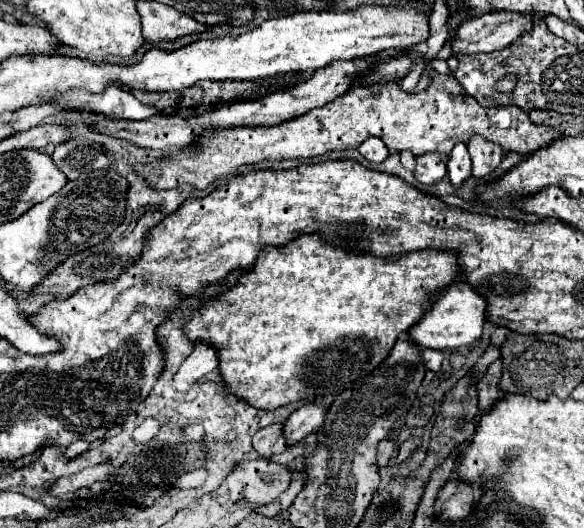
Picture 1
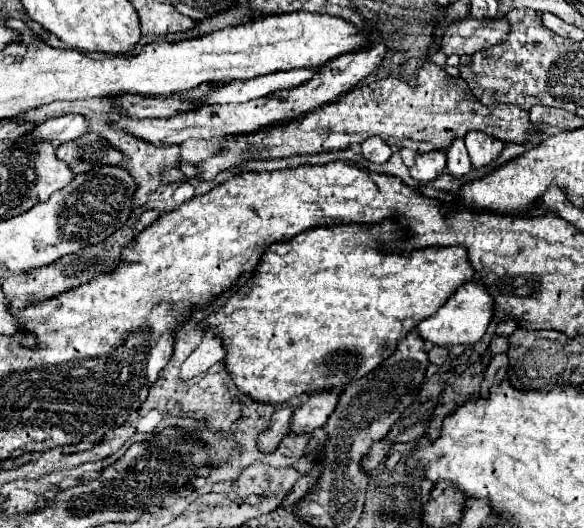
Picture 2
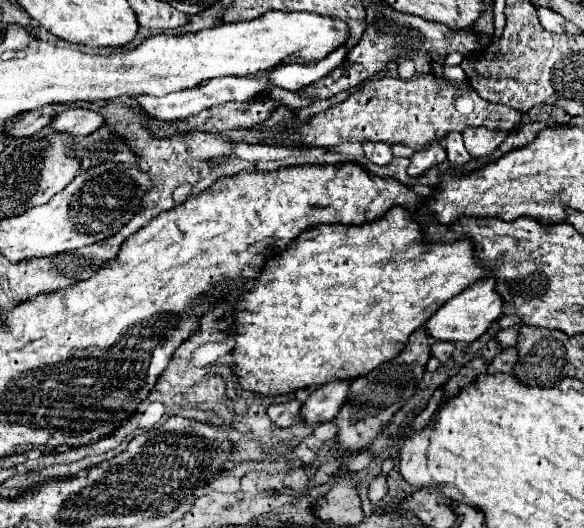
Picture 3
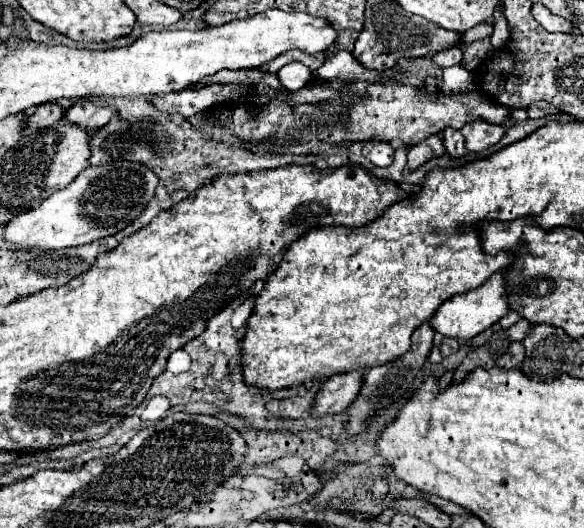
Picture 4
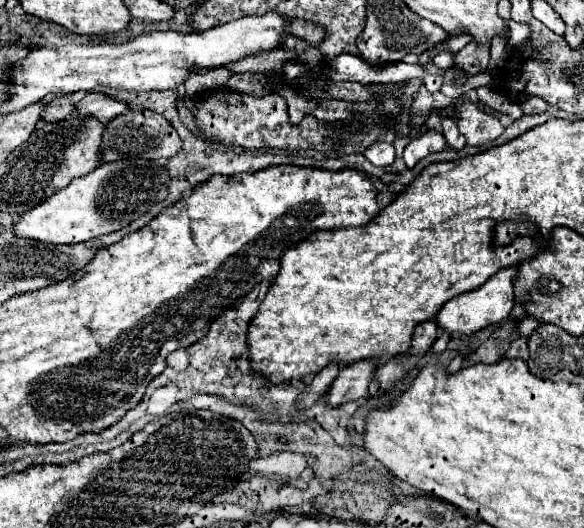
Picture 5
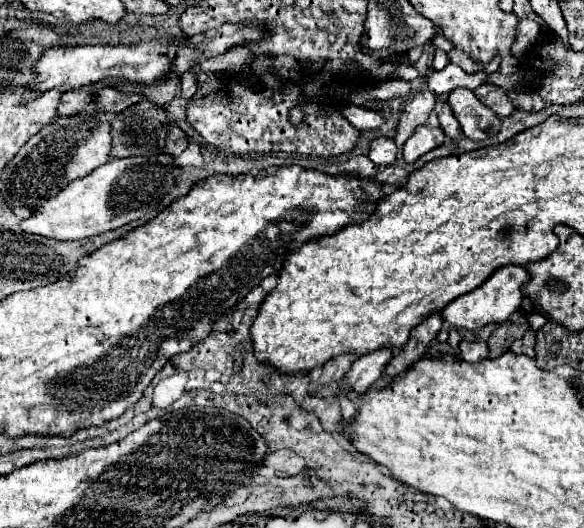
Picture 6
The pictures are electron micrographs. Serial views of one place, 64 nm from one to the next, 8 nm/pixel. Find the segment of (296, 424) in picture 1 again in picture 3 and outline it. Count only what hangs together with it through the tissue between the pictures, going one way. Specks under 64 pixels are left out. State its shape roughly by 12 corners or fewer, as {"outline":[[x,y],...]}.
{"outline":[[352,380],[316,388],[302,406],[308,424],[332,420],[344,406]]}

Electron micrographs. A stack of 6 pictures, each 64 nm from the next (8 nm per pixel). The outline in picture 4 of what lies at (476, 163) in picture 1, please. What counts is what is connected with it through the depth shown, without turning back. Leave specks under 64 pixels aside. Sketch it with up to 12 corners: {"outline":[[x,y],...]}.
{"outline":[[482,118],[460,132],[466,150],[480,152],[496,144],[506,130]]}

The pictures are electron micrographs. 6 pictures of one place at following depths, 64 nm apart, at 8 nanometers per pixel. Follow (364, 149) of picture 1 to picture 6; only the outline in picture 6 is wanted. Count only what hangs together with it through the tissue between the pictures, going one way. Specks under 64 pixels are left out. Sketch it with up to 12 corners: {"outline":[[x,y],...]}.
{"outline":[[388,136],[372,140],[368,158],[388,166],[398,154],[396,142]]}

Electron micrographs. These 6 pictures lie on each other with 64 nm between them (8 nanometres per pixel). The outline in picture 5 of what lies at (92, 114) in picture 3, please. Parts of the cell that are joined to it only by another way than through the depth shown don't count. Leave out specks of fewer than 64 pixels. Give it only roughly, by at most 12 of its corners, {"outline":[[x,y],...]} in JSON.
{"outline":[[86,94],[76,110],[106,124],[128,110],[106,94]]}

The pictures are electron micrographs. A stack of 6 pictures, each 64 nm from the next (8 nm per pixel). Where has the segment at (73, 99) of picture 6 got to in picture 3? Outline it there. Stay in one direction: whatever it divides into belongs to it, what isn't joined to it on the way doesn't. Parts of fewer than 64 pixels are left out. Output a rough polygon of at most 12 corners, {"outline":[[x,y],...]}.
{"outline":[[44,106],[6,122],[8,136],[32,136],[54,120]]}

